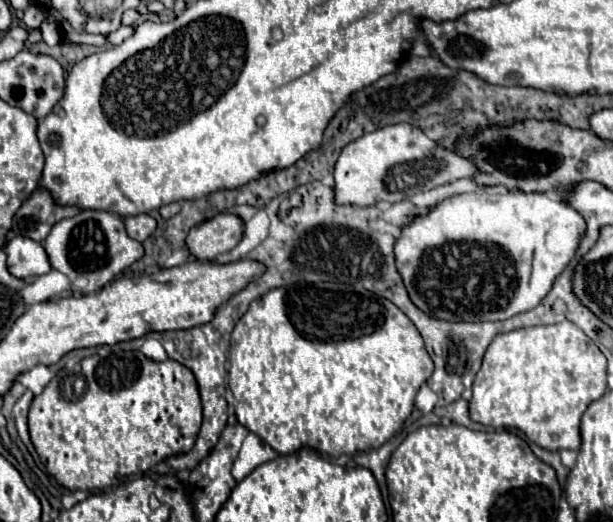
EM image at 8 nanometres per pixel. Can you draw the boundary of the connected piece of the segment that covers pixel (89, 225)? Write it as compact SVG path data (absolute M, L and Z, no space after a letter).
M81 210L79 214L57 222L51 228L49 236L45 238L43 246L49 254L49 262L55 270L63 272L71 280L83 278L87 282L87 286L75 286L81 292L101 290L119 272L129 268L137 260L141 260L145 254L143 244L129 238L121 218L117 218L109 212L95 212L95 210Z

